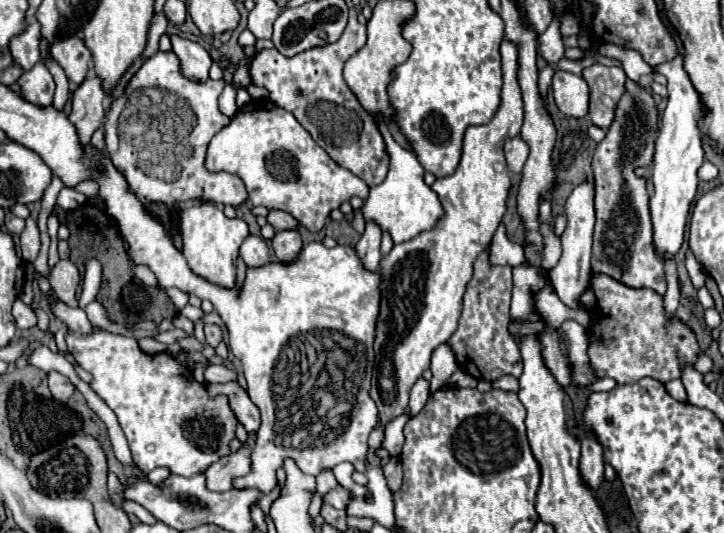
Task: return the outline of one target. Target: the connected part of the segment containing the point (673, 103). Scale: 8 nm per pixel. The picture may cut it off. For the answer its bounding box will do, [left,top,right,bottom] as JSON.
[649,55,703,261]

